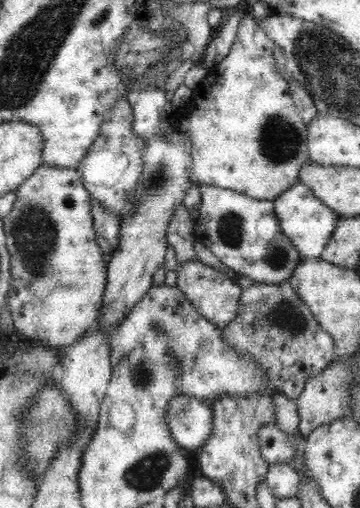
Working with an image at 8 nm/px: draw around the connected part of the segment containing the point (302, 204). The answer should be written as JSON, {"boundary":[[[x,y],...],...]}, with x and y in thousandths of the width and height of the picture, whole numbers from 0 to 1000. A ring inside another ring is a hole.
{"boundary":[[[842,360],[808,364],[789,380],[758,392],[758,409],[775,431],[789,463],[831,494],[839,510],[889,508],[906,490],[911,472],[931,453],[936,435],[947,429],[925,411],[900,404],[867,374]]]}

